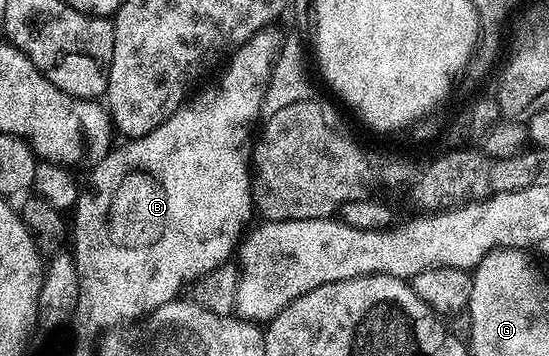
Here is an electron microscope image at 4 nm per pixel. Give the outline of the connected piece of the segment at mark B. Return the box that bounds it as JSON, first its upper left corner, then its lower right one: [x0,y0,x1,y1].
[71,27,279,337]

